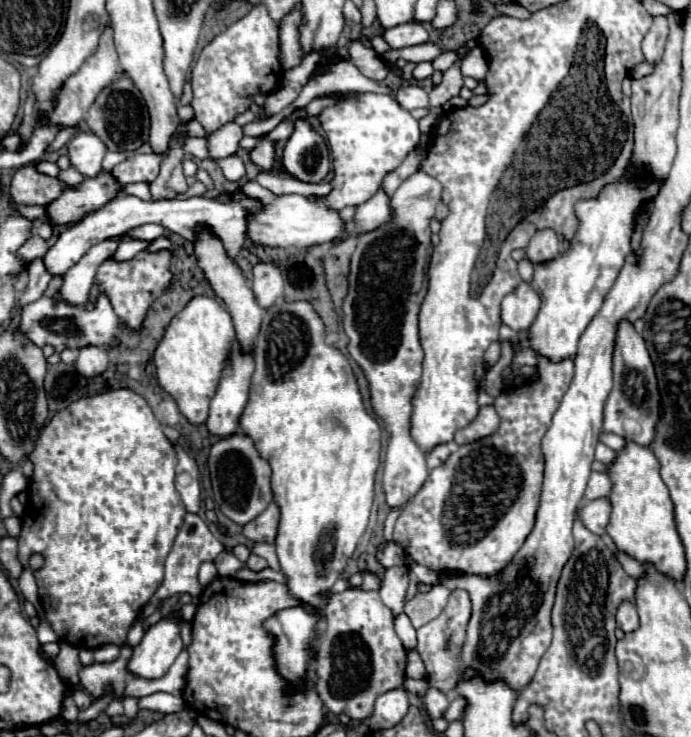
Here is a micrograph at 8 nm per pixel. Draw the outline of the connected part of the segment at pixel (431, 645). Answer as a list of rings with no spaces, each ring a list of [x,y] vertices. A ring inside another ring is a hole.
[[[452,591],[448,597],[448,603],[444,607],[444,611],[440,613],[440,617],[436,617],[434,621],[422,625],[418,629],[418,645],[416,651],[420,653],[424,665],[426,665],[426,673],[428,673],[428,683],[436,689],[440,689],[444,695],[452,695],[452,691],[458,685],[458,669],[460,669],[460,651],[464,645],[464,637],[466,637],[466,625],[472,613],[472,605],[470,605],[470,595],[466,591]]]

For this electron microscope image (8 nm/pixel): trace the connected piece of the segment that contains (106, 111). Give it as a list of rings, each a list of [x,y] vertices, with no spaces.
[[[120,77],[118,81],[102,89],[102,93],[98,95],[98,99],[94,101],[94,105],[86,115],[86,125],[96,137],[102,139],[108,151],[136,151],[148,141],[150,131],[148,109],[130,77]]]

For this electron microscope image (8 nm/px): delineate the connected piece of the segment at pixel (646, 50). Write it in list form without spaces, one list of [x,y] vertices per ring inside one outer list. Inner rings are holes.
[[[656,17],[650,31],[646,33],[646,37],[642,41],[642,53],[644,53],[646,63],[656,63],[662,57],[666,37],[668,37],[668,19]]]

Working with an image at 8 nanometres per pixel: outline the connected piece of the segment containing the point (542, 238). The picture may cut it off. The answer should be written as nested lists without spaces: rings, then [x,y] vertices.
[[[550,229],[546,231],[538,231],[530,245],[526,247],[526,253],[528,253],[528,261],[532,265],[540,265],[542,261],[552,261],[554,257],[560,255],[560,241],[558,241],[558,235]]]

